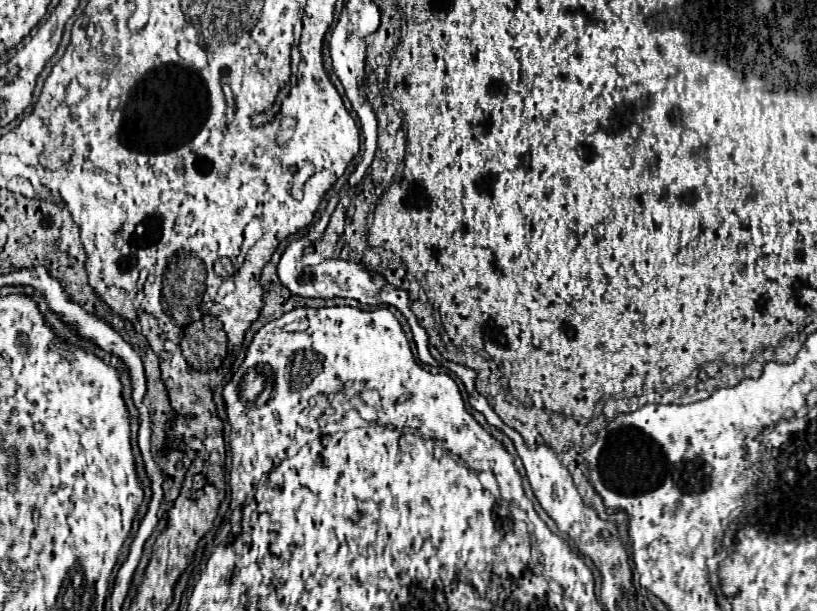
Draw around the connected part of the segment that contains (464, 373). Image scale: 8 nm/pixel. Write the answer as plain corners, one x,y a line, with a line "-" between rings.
449,362
449,370
451,370
451,372
455,372
455,374
463,380
463,384
465,384
467,392
469,392
469,394
473,394
473,390
475,390
475,378
477,378
477,372
475,372
475,370
471,370
471,368
467,368
467,366
455,364
455,362

